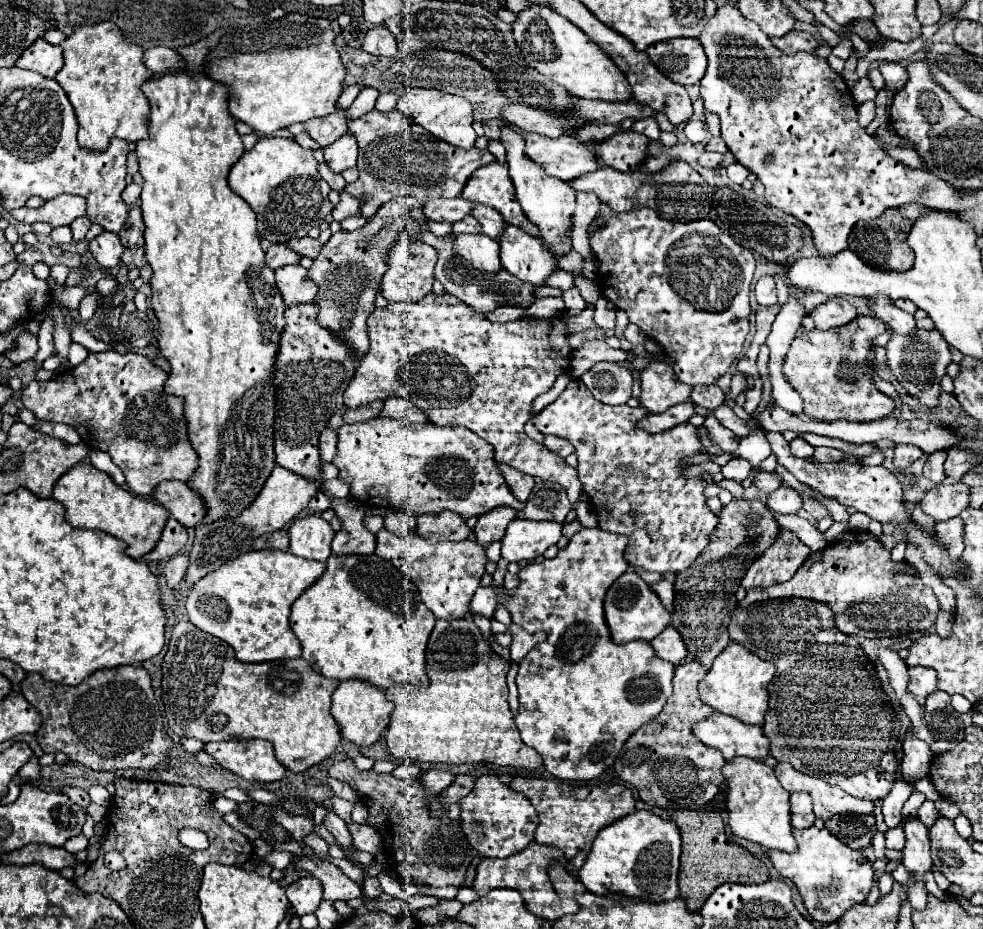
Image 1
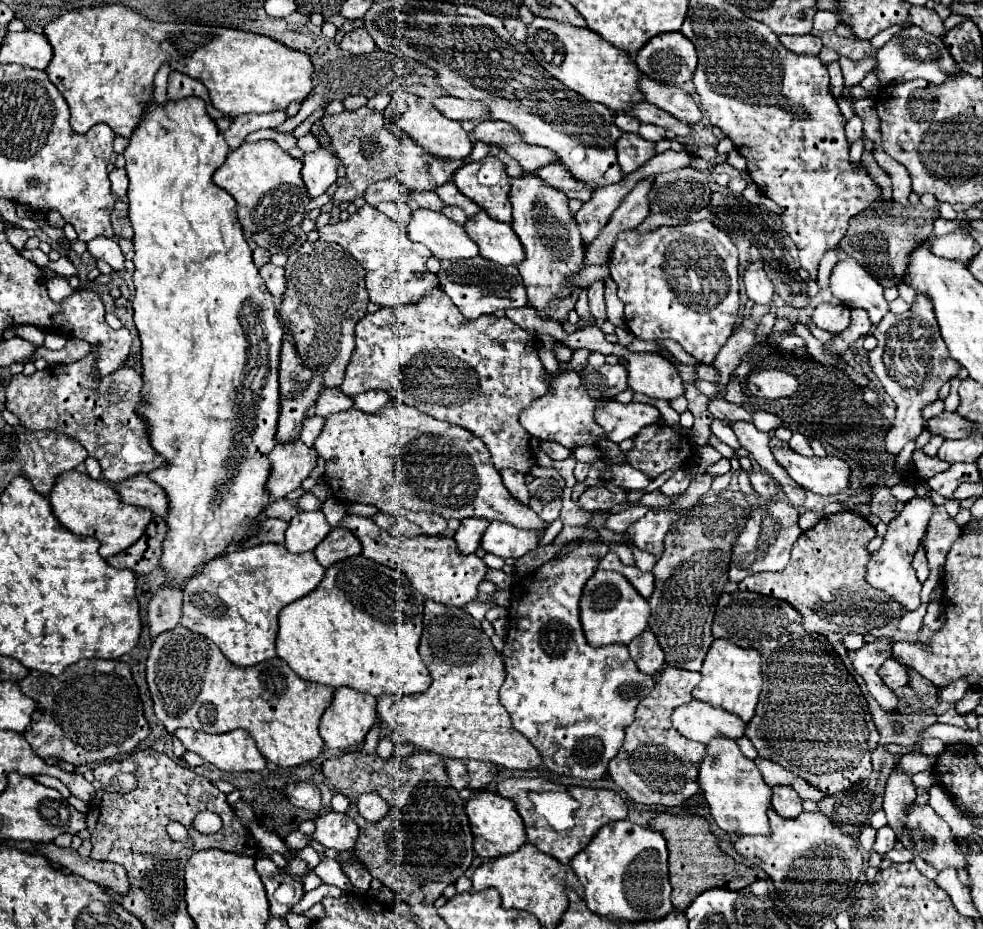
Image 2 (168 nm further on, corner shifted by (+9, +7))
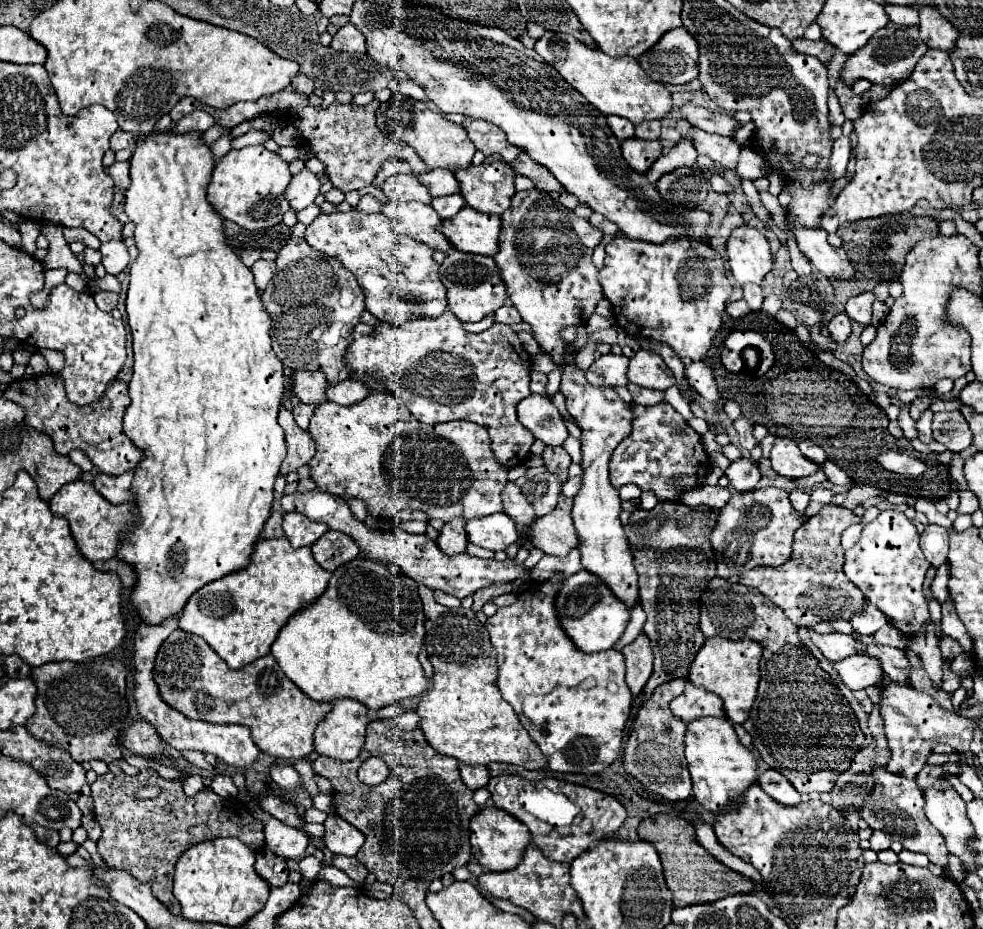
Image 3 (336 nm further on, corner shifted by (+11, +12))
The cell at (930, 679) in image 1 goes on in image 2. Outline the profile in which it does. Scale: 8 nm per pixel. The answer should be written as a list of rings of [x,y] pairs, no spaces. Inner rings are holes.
[[[889,658],[881,664],[879,676],[893,692],[899,692],[903,686],[907,686],[907,670],[895,658]]]

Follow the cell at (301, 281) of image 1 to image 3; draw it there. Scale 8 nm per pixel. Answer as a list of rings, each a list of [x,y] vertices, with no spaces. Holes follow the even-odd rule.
[[[259,259],[259,261],[251,267],[251,271],[253,271],[253,275],[255,275],[255,285],[263,291],[263,289],[269,285],[269,281],[271,281],[271,277],[273,277],[273,273],[275,273],[275,263],[273,263],[273,261],[263,261],[263,259]]]

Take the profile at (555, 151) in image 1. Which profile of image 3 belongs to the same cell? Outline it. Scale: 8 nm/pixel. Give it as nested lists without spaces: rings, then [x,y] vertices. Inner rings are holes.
[[[467,119],[463,123],[463,127],[467,129],[469,139],[473,141],[473,145],[485,157],[489,157],[489,155],[501,155],[501,159],[511,163],[513,159],[517,159],[517,155],[525,153],[525,151],[517,151],[517,147],[513,147],[505,139],[505,133],[499,127],[493,127],[491,123],[485,123],[483,119]]]

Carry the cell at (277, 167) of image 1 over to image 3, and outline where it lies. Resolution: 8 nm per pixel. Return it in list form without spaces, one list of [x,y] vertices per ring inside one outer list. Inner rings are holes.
[[[263,145],[231,149],[211,173],[207,197],[223,219],[235,221],[249,231],[269,229],[281,223],[283,215],[289,211],[289,201],[285,199],[285,187],[289,187],[289,181],[289,163]]]

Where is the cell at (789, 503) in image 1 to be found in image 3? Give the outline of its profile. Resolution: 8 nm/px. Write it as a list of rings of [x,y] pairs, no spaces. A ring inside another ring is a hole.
[[[739,459],[733,461],[731,467],[725,471],[725,475],[729,477],[731,485],[737,491],[753,491],[761,479],[759,467],[751,461],[751,459]]]

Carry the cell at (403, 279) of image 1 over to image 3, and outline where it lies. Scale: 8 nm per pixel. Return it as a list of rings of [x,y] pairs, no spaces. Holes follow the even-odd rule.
[[[351,209],[347,213],[321,213],[305,233],[305,241],[325,255],[337,257],[359,281],[365,293],[365,307],[379,321],[389,321],[395,327],[417,317],[439,317],[445,307],[445,287],[439,277],[439,265],[433,261],[433,251],[423,243],[397,235],[389,227],[389,219],[381,213],[363,213]]]

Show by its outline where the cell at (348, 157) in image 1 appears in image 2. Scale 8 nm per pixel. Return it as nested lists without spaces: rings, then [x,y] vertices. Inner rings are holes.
[[[321,148],[303,158],[301,178],[305,182],[305,188],[311,200],[325,194],[325,190],[337,180],[337,172],[335,172],[337,164],[339,164],[339,158]]]

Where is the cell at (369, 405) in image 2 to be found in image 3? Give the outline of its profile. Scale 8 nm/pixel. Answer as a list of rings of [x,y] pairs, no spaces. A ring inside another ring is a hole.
[[[347,379],[343,383],[329,383],[327,387],[327,397],[339,405],[355,405],[361,403],[367,395],[369,395],[369,387],[361,381],[355,379]]]

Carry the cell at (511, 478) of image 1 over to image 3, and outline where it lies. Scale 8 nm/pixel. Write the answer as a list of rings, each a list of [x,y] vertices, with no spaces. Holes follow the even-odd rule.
[[[509,481],[501,493],[503,505],[505,505],[505,513],[515,521],[515,527],[521,535],[521,541],[527,539],[527,527],[531,525],[535,511],[533,505],[525,499],[525,495],[521,495],[521,487],[517,487],[513,481]]]

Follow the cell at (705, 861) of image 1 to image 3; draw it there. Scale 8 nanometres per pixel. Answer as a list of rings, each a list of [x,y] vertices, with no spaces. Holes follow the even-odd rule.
[[[659,813],[659,815],[643,819],[639,823],[637,833],[639,833],[639,839],[653,843],[655,849],[659,851],[663,871],[665,871],[665,881],[673,893],[673,905],[675,907],[709,903],[709,901],[723,899],[727,895],[753,891],[751,879],[725,867],[721,861],[717,861],[713,855],[709,855],[703,845],[697,843],[695,827],[689,821],[685,821],[681,817],[671,817],[671,815]]]

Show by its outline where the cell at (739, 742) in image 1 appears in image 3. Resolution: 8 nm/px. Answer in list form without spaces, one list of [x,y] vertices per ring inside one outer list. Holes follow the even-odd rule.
[[[687,681],[685,691],[671,701],[671,713],[683,723],[691,723],[693,719],[699,719],[705,715],[725,717],[721,699],[715,693],[705,691],[703,687],[695,687],[691,681]]]

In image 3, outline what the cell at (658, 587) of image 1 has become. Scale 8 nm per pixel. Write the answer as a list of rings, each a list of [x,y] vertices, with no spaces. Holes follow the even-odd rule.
[[[635,603],[635,607],[631,609],[631,621],[629,621],[629,625],[627,625],[627,631],[625,631],[625,635],[621,637],[619,645],[615,645],[615,649],[621,651],[623,645],[629,645],[629,643],[641,633],[643,623],[645,623],[645,611],[643,611],[641,603]]]

